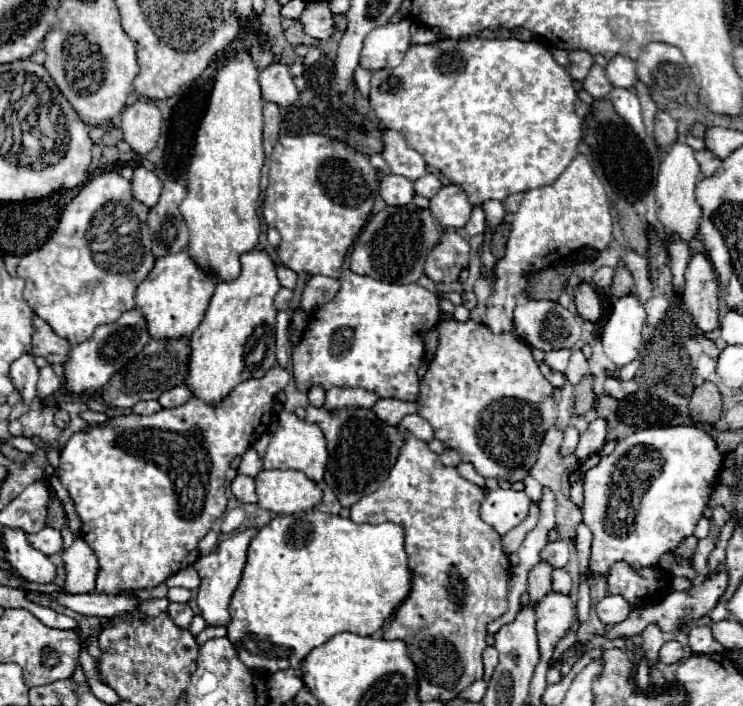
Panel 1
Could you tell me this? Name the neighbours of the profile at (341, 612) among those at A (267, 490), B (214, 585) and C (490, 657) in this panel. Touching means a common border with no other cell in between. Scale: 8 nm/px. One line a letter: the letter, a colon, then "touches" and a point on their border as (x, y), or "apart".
A: touches (295, 514)
B: touches (241, 577)
C: apart

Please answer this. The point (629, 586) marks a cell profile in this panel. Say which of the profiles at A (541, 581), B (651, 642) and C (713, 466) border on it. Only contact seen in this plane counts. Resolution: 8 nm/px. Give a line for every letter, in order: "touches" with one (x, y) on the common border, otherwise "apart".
A: apart
B: apart
C: touches (630, 567)

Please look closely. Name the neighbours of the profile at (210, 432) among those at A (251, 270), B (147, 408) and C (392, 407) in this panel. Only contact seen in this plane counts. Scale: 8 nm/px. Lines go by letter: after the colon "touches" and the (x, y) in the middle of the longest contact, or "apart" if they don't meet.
A: touches (233, 387)
B: touches (148, 414)
C: apart

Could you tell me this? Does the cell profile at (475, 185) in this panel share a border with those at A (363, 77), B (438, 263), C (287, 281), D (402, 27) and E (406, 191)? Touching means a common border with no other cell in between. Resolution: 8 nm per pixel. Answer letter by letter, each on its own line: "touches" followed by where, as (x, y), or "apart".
A: touches (370, 86)
B: apart
C: apart
D: touches (394, 66)
E: apart

